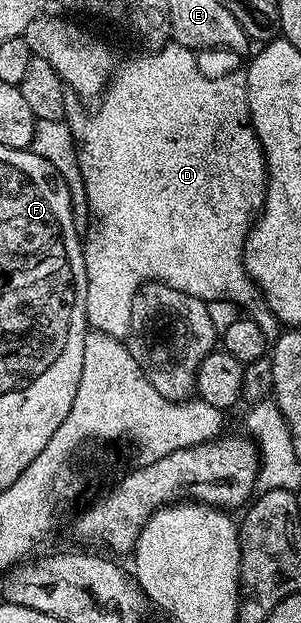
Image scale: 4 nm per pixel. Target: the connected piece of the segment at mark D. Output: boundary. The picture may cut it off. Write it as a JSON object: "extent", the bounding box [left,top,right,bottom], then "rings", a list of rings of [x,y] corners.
{"extent":[67,42,279,338],"rings":[[[170,42],[163,48],[159,48],[150,51],[148,54],[141,54],[138,60],[133,60],[130,64],[125,64],[114,71],[104,93],[103,99],[96,105],[97,113],[94,116],[81,116],[81,112],[77,108],[70,107],[67,112],[67,123],[69,129],[73,132],[73,141],[77,144],[77,157],[79,158],[79,170],[83,174],[83,186],[85,187],[85,193],[87,194],[87,202],[89,203],[89,218],[90,226],[83,234],[83,251],[85,254],[85,273],[87,274],[87,298],[85,299],[85,323],[92,331],[101,332],[104,335],[109,335],[118,338],[128,337],[129,334],[129,319],[131,318],[131,302],[133,296],[140,290],[141,285],[146,282],[156,282],[158,284],[166,284],[171,286],[175,290],[183,290],[183,294],[191,294],[195,298],[199,298],[203,301],[210,301],[215,299],[227,299],[231,302],[246,306],[246,304],[257,303],[254,306],[253,312],[251,312],[251,319],[263,330],[263,334],[267,338],[273,338],[278,335],[279,322],[274,318],[273,313],[265,307],[264,303],[258,302],[259,293],[257,291],[257,285],[253,283],[253,279],[245,272],[245,240],[249,237],[249,229],[253,227],[261,208],[265,205],[265,186],[269,182],[269,170],[265,167],[265,152],[261,148],[259,138],[255,134],[253,129],[253,120],[249,116],[249,101],[245,95],[245,72],[239,70],[239,72],[225,72],[222,76],[204,76],[201,73],[201,68],[197,65],[194,49],[184,48],[183,45],[176,42]]]}

